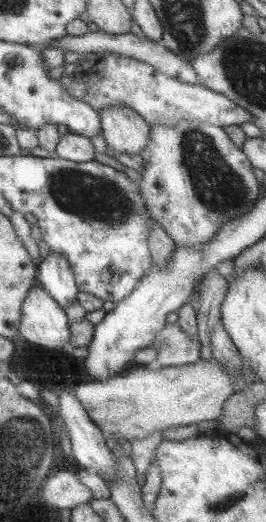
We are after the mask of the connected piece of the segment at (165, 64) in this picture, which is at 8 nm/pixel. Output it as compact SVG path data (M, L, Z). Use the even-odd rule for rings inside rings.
M97 30L93 32L87 31L78 36L67 35L66 33L65 37L52 41L50 47L56 47L63 51L71 51L71 53L78 54L101 52L103 54L112 53L117 55L126 55L127 57L144 61L145 63L152 65L155 69L158 69L161 73L174 77L183 83L198 84L191 62L181 59L178 55L175 55L175 53L171 53L171 51L169 51L162 43L153 43L142 35L134 35L131 34L131 32L111 34Z

